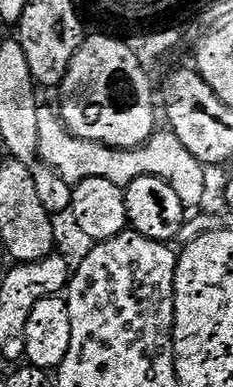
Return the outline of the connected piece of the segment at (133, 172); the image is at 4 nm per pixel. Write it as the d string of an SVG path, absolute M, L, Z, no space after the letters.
M40 104L36 112L40 149L38 158L57 171L69 186L77 186L89 179L103 179L111 181L116 187L126 189L133 180L141 176L153 175L168 182L181 197L187 209L193 209L204 201L207 193L206 168L187 151L171 129L155 131L148 143L142 147L119 150L116 147L105 147L101 143L89 142L70 134L54 104L53 106Z

